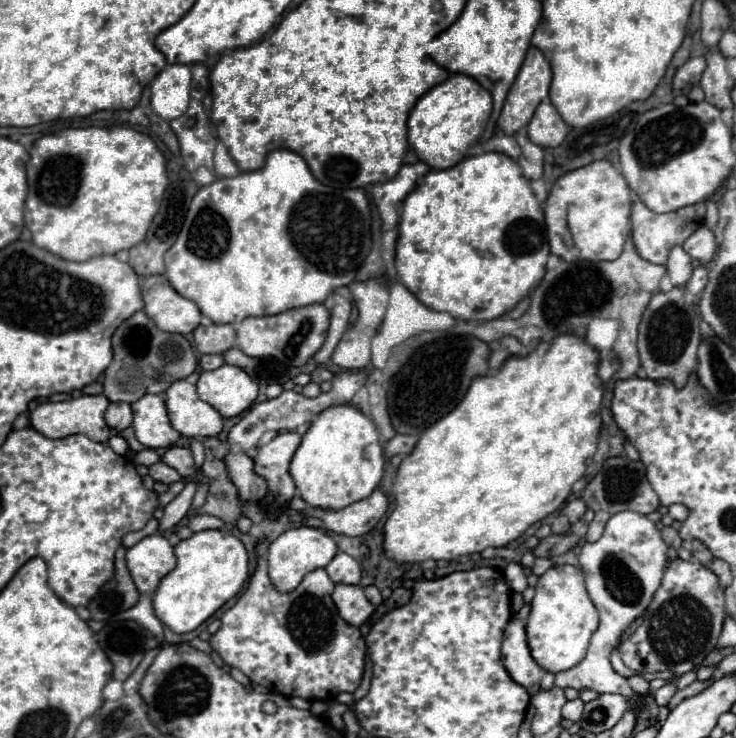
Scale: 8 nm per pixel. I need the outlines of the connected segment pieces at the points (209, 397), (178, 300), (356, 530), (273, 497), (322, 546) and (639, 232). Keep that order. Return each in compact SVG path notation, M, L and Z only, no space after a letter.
M223 365L215 371L203 371L199 381L197 381L197 395L209 403L211 407L215 407L223 417L237 417L243 411L247 411L255 399L257 399L257 383L239 367L233 365Z
M149 275L143 283L143 301L145 313L161 327L161 331L169 333L191 333L201 323L199 307L181 297L165 275Z
M375 489L371 497L347 505L339 511L311 509L309 515L323 519L325 529L331 533L341 533L347 537L361 537L369 533L389 509L389 499L381 489Z
M287 431L277 435L267 445L259 447L253 457L255 473L267 481L267 495L261 499L263 513L269 519L277 519L283 507L297 495L295 483L289 475L289 463L301 445L301 435Z
M313 527L289 529L269 545L267 565L269 565L271 583L281 593L295 591L307 573L315 571L317 567L327 567L335 555L337 555L337 545L323 529L313 529Z
M635 201L635 203L633 203L633 211L631 211L631 223L633 223L633 243L635 243L637 251L639 251L639 255L641 255L643 259L651 261L651 263L665 265L669 251L671 251L673 247L677 247L677 245L683 245L685 239L687 239L699 225L703 225L705 211L707 211L707 205L705 205L705 203L697 203L697 205L681 207L681 209L671 211L671 213L657 215L657 213L653 213L651 209L647 209L645 203Z

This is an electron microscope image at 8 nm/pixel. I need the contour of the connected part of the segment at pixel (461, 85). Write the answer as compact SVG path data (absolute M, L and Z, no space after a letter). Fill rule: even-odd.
M451 75L447 81L427 91L413 107L407 121L409 143L419 155L419 159L429 167L449 169L459 163L457 157L465 155L469 147L475 143L475 139L483 133L491 109L493 109L491 93L483 89L473 77Z

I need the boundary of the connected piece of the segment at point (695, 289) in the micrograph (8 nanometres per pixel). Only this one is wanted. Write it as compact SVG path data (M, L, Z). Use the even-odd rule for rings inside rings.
M699 265L699 267L695 267L695 271L693 271L689 283L685 285L685 289L691 291L691 293L701 293L705 289L705 285L707 285L707 269Z

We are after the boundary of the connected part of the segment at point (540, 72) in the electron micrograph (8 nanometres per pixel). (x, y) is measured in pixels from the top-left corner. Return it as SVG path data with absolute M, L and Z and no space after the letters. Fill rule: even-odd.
M529 47L523 67L507 95L497 125L503 133L513 135L521 127L527 127L541 99L549 95L551 65L537 47Z

